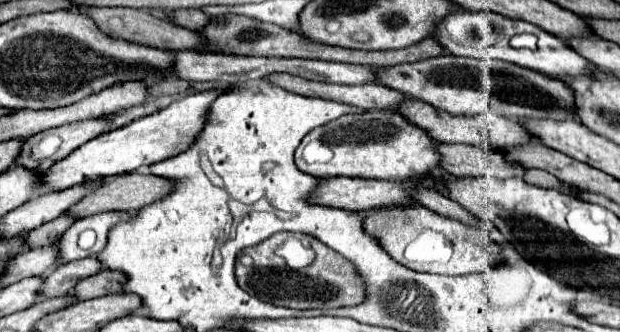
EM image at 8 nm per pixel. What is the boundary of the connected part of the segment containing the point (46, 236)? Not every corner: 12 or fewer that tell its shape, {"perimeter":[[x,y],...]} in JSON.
{"perimeter":[[65,213],[27,233],[29,249],[55,243],[79,217]]}

